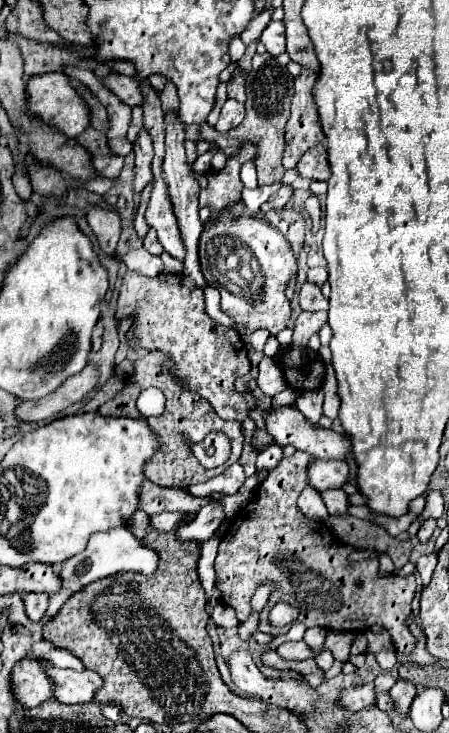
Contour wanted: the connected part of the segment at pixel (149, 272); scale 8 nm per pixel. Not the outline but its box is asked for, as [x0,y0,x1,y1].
[120,247,162,276]

